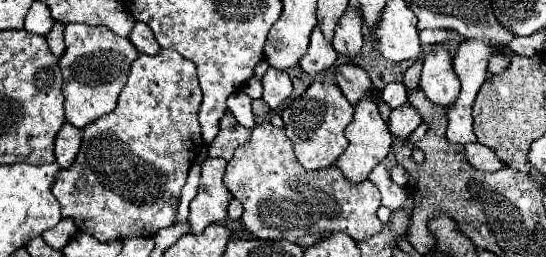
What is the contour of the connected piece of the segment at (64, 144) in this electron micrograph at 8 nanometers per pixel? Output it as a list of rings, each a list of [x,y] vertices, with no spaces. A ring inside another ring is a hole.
[[[66,122],[56,136],[56,148],[54,148],[56,162],[58,162],[60,168],[70,168],[72,166],[80,144],[82,144],[82,130],[76,128],[76,126],[70,126]]]

